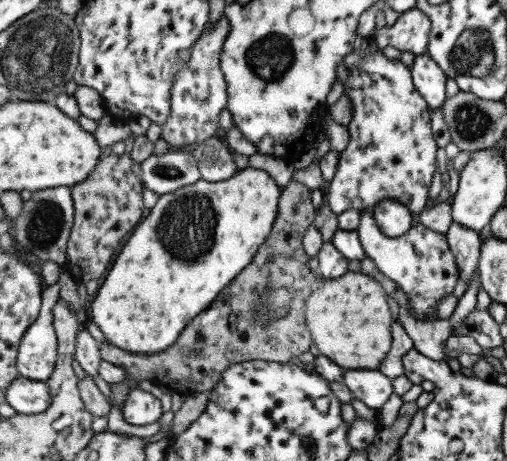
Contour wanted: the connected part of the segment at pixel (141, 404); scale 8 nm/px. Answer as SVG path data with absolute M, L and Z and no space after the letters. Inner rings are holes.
M139 388L129 394L122 410L126 421L136 426L150 426L160 421L165 413L160 398Z

